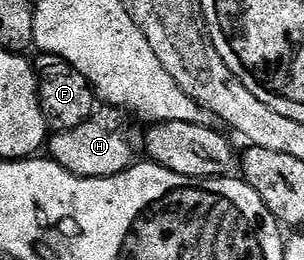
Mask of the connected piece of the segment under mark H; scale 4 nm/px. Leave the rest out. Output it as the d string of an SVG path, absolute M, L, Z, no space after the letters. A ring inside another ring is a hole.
M100 106L91 118L68 131L59 129L50 136L49 155L55 162L81 179L104 179L120 175L136 162L135 147L131 144L128 116L118 107Z

